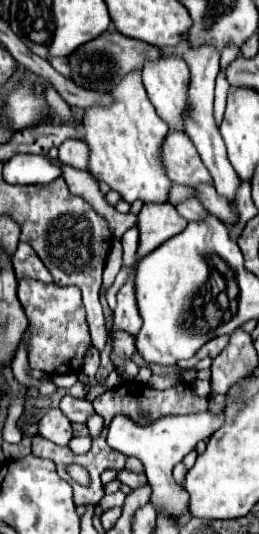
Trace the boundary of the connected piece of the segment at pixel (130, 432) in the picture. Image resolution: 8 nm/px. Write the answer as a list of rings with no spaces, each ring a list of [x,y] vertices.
[[[209,410],[205,412],[197,412],[197,414],[185,414],[185,416],[161,416],[153,422],[141,424],[135,422],[129,416],[117,414],[111,424],[109,424],[109,432],[107,432],[107,444],[111,448],[115,448],[117,452],[125,454],[125,456],[135,456],[143,462],[147,480],[153,488],[153,496],[151,496],[151,504],[157,508],[157,512],[165,510],[167,514],[171,514],[173,518],[181,518],[187,514],[187,492],[173,480],[171,470],[177,462],[181,462],[195,446],[199,440],[209,440],[209,436],[213,432],[217,432],[221,426],[225,424],[225,412],[221,410],[219,414],[213,414]]]

